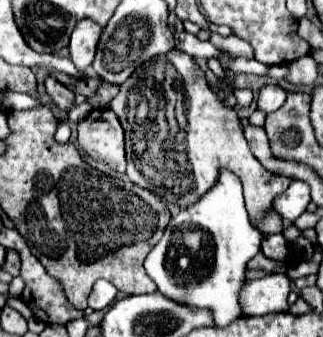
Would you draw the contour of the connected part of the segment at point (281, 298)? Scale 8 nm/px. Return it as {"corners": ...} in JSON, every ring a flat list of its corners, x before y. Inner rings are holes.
{"corners":[[272,273,254,281,248,281,240,291,240,305,244,315,268,315,268,313,282,313,288,311,288,293,290,293,290,279,284,273]]}

